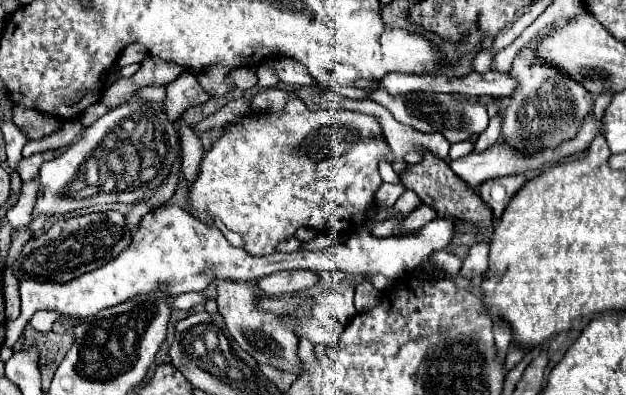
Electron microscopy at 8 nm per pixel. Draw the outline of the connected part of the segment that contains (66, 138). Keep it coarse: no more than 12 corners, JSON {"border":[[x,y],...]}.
{"border":[[73,119],[23,147],[23,157],[69,147],[83,125]]}

